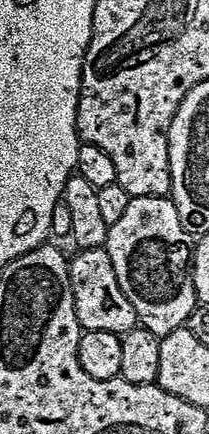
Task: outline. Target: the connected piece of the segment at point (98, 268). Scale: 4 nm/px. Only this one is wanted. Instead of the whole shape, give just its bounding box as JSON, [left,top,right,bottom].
[70,249,139,335]

